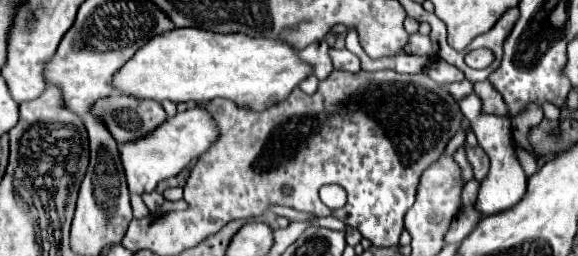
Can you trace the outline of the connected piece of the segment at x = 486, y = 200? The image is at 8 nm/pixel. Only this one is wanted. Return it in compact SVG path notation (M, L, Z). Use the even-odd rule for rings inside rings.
M474 93L460 101L462 113L466 119L470 119L472 131L476 133L480 147L490 157L490 171L480 185L480 193L478 193L478 201L476 201L476 209L482 211L484 217L488 217L488 215L494 215L498 211L506 211L508 207L514 207L524 197L526 175L520 167L520 161L514 153L514 147L512 147L512 125L510 125L510 121L504 117L498 117L498 115L482 115L480 105L482 105L480 97Z

